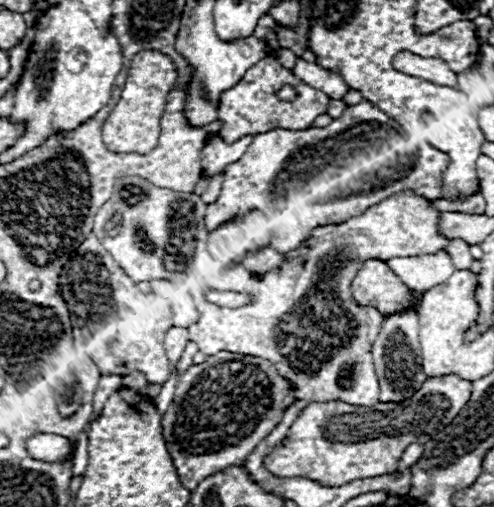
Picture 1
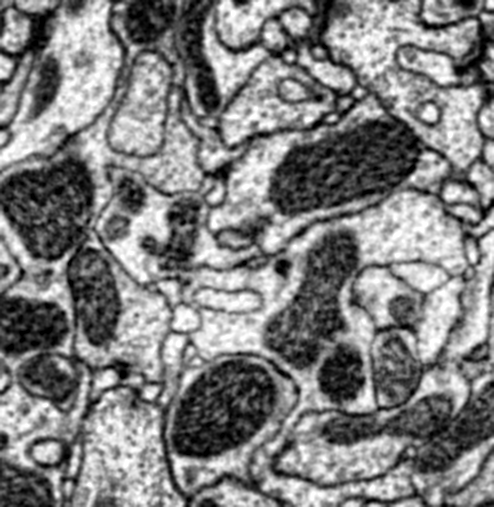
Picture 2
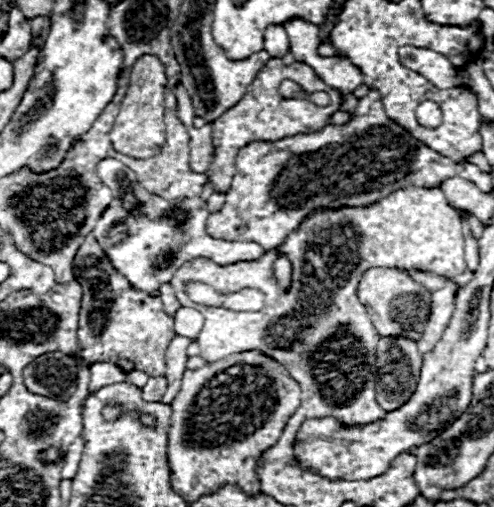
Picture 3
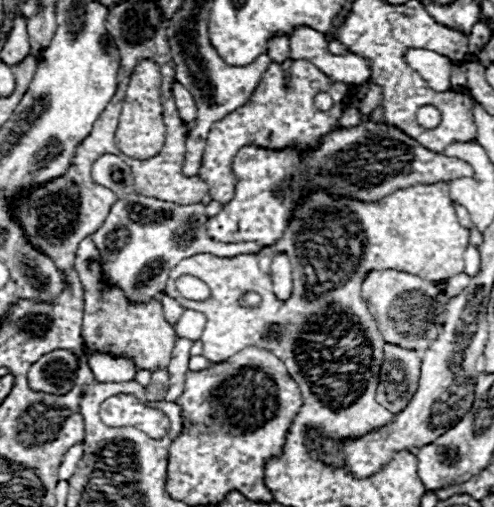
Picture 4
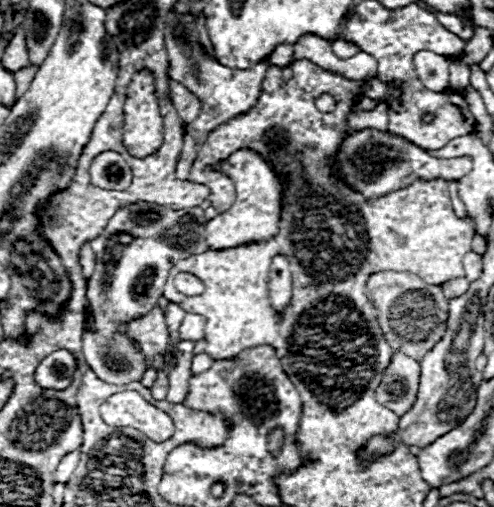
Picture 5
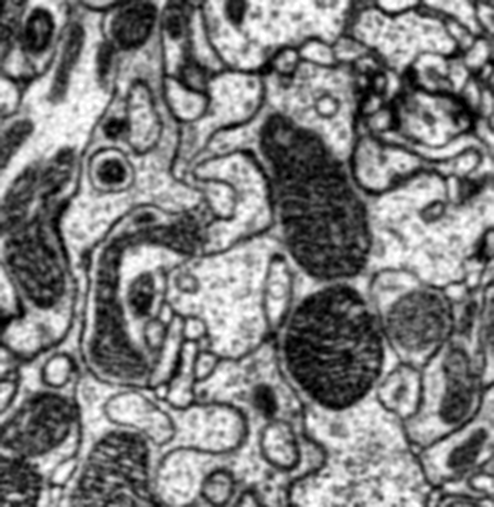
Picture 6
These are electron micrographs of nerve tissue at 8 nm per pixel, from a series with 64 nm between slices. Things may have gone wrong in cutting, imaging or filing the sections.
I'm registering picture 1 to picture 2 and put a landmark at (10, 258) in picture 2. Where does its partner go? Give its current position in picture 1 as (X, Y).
(6, 261)

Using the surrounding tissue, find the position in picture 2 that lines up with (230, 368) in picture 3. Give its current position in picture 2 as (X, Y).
(230, 368)

